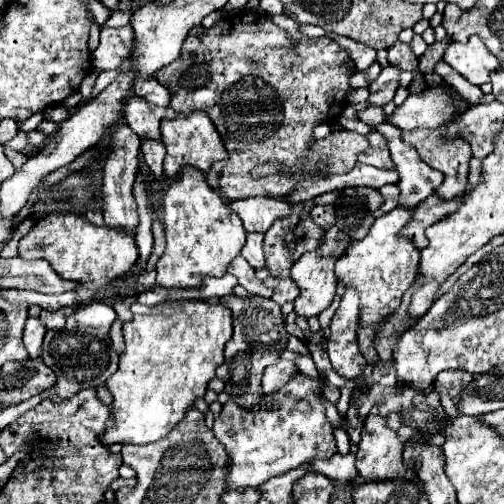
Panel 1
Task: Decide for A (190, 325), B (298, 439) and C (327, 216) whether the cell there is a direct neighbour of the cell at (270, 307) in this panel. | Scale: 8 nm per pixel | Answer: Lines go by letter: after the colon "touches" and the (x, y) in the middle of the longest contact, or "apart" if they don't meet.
A: touches (229, 338)
B: touches (248, 409)
C: apart

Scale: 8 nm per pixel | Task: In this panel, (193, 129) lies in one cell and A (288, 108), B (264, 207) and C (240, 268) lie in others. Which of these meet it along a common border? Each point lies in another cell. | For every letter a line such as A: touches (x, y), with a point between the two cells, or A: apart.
A: touches (217, 133)
B: apart
C: apart

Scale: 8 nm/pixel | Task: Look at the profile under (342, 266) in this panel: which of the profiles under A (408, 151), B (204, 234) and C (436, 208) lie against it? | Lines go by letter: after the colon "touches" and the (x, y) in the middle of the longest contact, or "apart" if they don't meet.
A: touches (405, 207)
B: apart
C: touches (407, 238)

